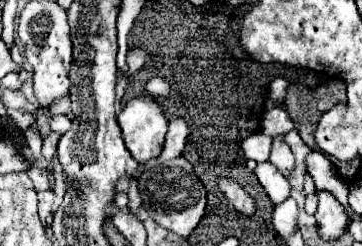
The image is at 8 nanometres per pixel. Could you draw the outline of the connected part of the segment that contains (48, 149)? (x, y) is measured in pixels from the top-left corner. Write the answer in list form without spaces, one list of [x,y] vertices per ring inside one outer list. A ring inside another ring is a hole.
[[[51,133],[51,137],[49,139],[45,139],[45,143],[43,143],[43,157],[47,161],[51,161],[53,157],[55,157],[55,145],[57,145],[57,141],[59,141],[59,133]]]

